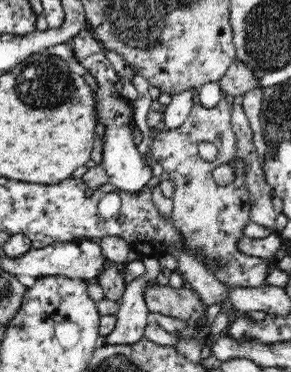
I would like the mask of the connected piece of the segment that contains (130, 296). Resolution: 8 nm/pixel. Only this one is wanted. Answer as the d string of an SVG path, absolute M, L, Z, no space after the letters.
M141 275L126 284L120 307L116 312L116 326L107 334L100 336L99 344L130 345L144 337L144 328L151 320L150 313L143 299L143 290L149 284L148 276Z

